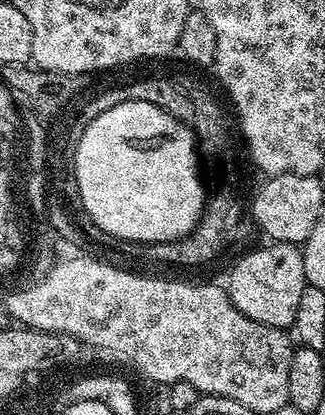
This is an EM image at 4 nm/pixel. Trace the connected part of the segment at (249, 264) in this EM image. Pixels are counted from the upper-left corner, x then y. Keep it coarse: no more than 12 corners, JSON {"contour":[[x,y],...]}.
{"contour":[[266,242],[229,271],[229,299],[259,325],[292,328],[301,247]]}

